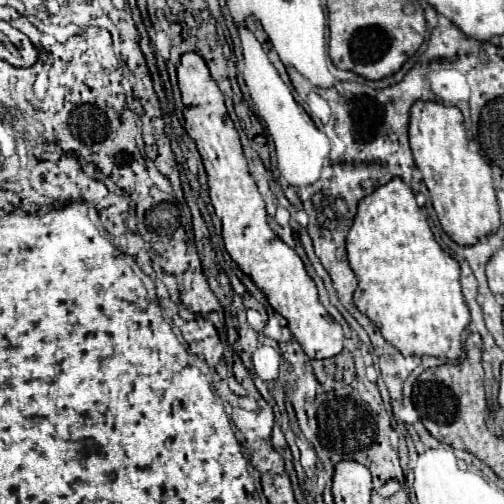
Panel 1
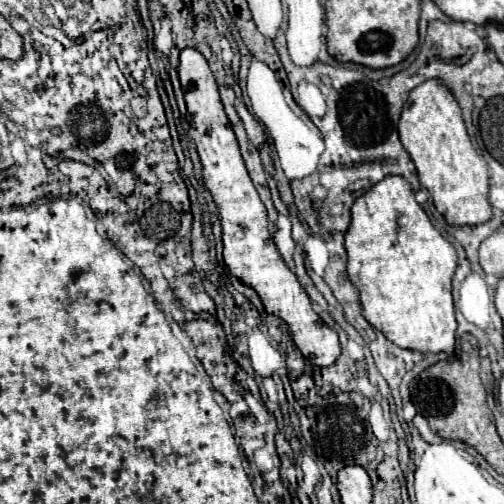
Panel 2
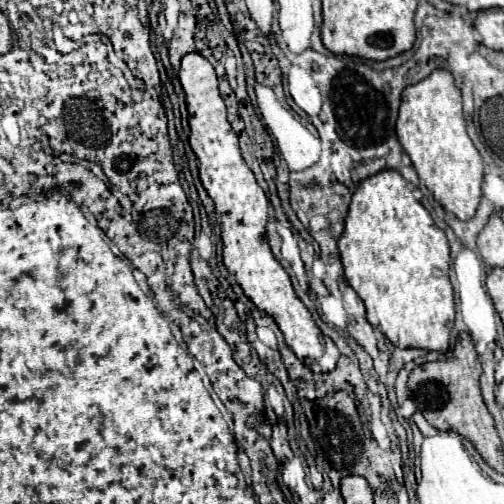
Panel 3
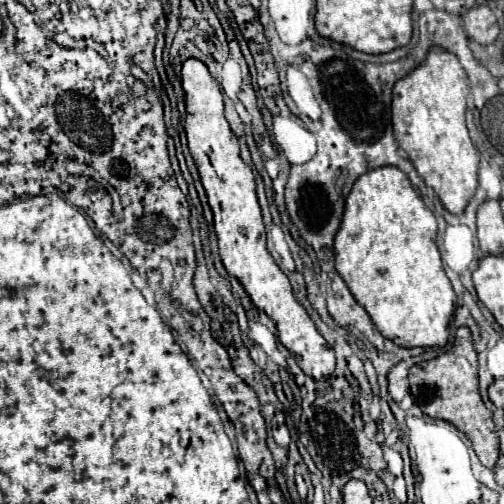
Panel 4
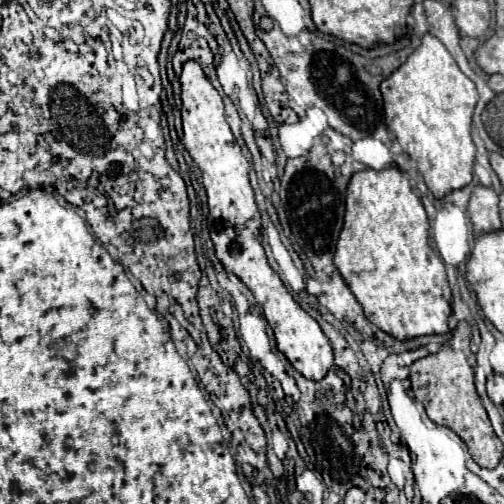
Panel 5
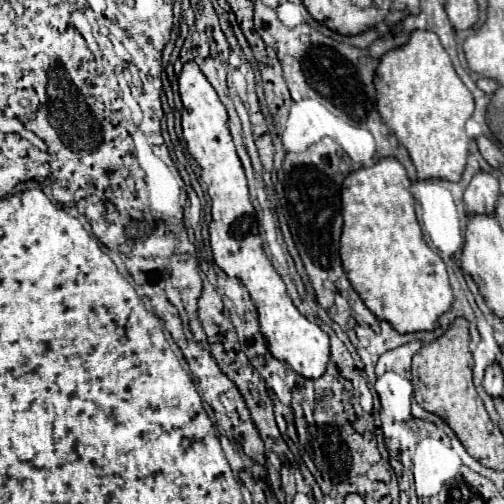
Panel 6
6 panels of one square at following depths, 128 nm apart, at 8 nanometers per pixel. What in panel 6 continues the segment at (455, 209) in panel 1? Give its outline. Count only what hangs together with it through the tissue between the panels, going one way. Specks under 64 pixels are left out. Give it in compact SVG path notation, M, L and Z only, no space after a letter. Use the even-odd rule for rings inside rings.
M416 30L406 46L388 52L380 60L374 86L382 122L410 152L418 178L458 182L468 158L470 138L464 132L464 124L474 112L474 98L458 78L438 36L428 30Z

